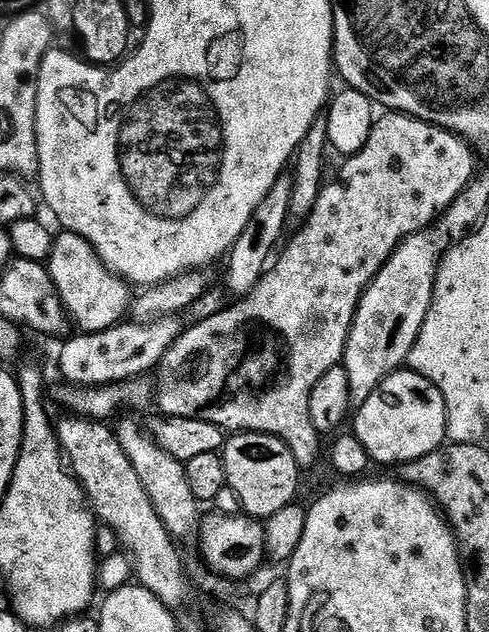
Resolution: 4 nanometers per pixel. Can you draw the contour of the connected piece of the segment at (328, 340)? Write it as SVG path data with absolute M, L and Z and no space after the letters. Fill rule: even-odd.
M388 111L386 114L380 115L376 119L373 126L372 134L377 134L375 140L371 143L369 150L391 150L387 152L387 156L369 156L365 154L353 154L346 157L342 161L343 173L340 174L339 180L343 184L331 184L331 182L324 183L323 187L319 189L319 197L313 206L313 210L302 221L303 229L292 238L287 244L287 249L279 256L279 261L275 264L275 269L264 271L263 275L257 281L256 286L251 292L244 295L242 298L236 299L236 304L232 308L227 308L224 312L216 311L211 314L211 324L215 324L215 339L207 340L207 347L205 348L205 359L207 359L207 369L200 375L197 380L199 383L199 390L191 386L180 386L179 392L161 392L163 394L163 403L157 406L158 411L163 416L180 416L181 418L197 418L205 422L213 422L217 427L222 428L224 433L238 434L240 432L264 432L270 436L275 436L281 442L285 442L285 446L289 446L289 450L293 454L293 458L299 463L300 469L307 470L311 468L319 460L319 440L321 440L320 432L313 426L313 418L309 414L309 398L313 386L317 386L317 382L321 378L321 374L325 374L329 370L340 367L343 363L343 351L347 345L347 339L351 333L351 327L355 321L355 315L359 309L359 303L363 297L363 289L367 288L373 282L373 278L385 266L385 262L399 249L399 245L407 240L413 234L424 232L426 228L432 227L435 221L447 211L448 208L454 204L456 198L463 193L464 187L457 183L457 178L453 178L447 170L445 178L439 178L439 170L431 168L431 158L437 154L429 154L431 150L435 150L437 146L419 146L417 140L421 140L421 136L425 136L425 127L411 124L411 122L401 122L404 118L395 118L395 112ZM386 216L391 216L391 224L387 220L383 220Z

